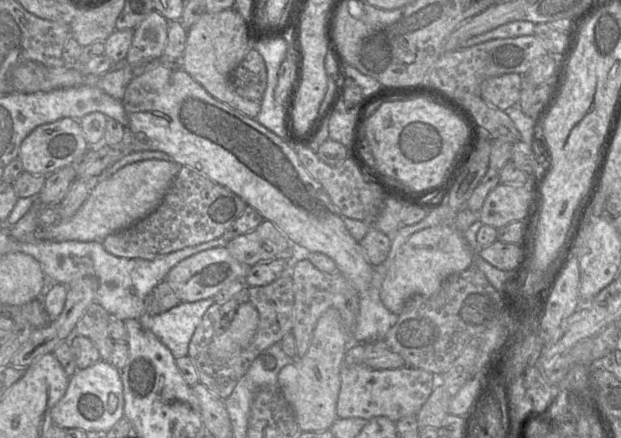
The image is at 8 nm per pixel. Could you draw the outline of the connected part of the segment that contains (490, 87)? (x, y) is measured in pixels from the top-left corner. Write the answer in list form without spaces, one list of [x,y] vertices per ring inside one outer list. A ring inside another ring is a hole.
[[[508,73],[484,80],[481,97],[491,106],[505,111],[519,102],[521,89],[522,75]]]

